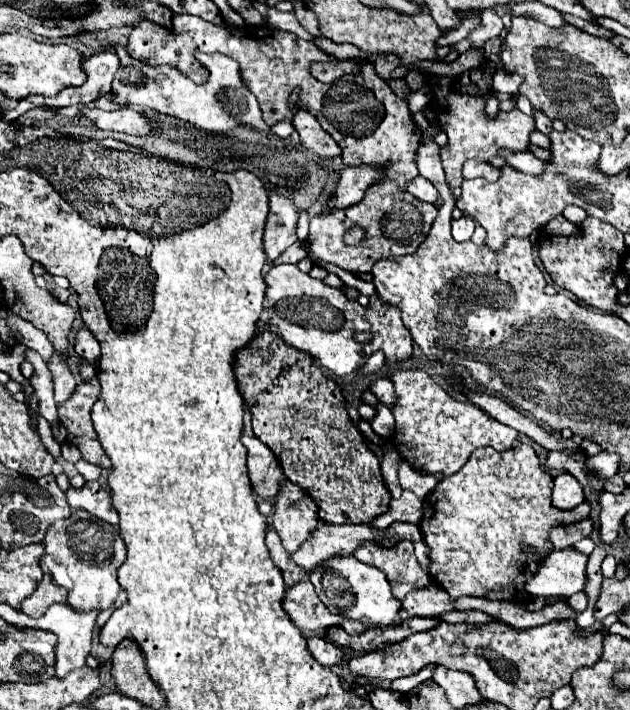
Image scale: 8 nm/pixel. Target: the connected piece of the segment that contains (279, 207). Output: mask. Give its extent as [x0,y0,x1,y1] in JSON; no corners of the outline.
[264,194,298,262]

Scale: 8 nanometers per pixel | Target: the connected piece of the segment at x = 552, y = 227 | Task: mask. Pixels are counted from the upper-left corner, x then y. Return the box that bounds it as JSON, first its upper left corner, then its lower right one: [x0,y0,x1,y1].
[546,215,580,236]

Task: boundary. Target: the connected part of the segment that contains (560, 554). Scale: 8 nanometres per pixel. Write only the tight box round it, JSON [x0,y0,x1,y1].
[526,548,588,596]

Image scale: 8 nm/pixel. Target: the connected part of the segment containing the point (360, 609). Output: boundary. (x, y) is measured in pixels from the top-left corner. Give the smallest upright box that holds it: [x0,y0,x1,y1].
[310,556,400,628]

